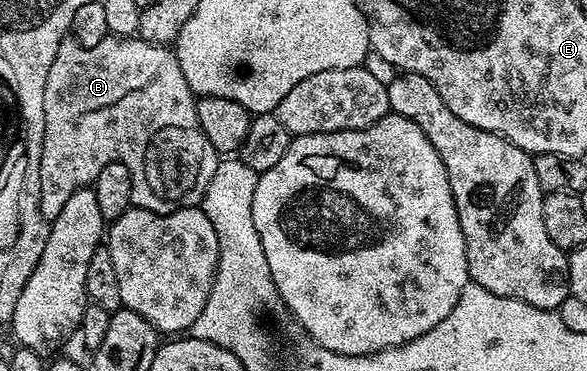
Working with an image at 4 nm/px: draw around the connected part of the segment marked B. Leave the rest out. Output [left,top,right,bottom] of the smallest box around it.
[37,36,221,218]

